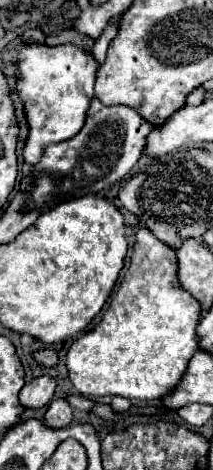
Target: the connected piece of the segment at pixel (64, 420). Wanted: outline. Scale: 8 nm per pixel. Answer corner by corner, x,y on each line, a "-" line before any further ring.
57,399
49,405
47,413
45,413
45,423
49,427
67,427
73,421
73,411
69,407
69,403
65,399

